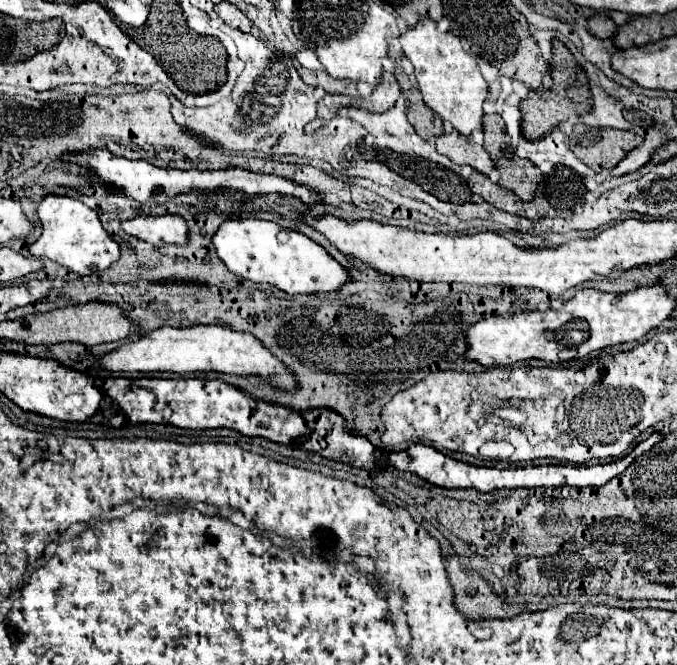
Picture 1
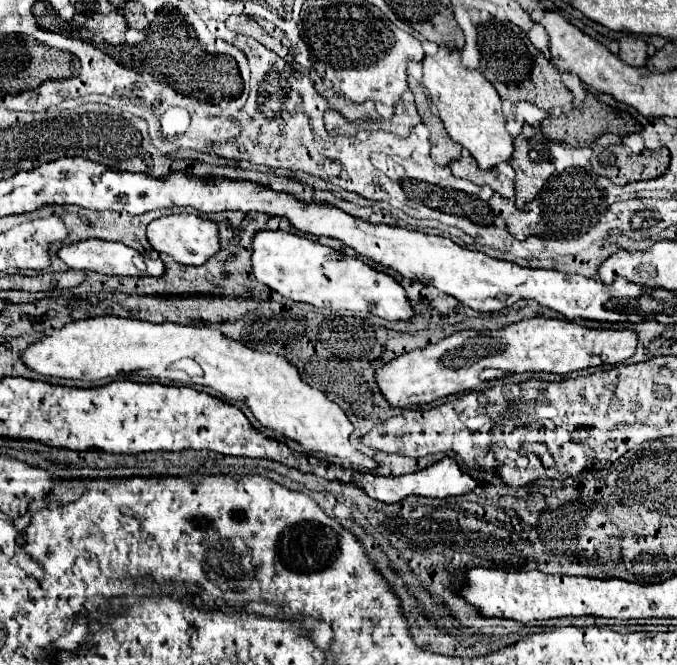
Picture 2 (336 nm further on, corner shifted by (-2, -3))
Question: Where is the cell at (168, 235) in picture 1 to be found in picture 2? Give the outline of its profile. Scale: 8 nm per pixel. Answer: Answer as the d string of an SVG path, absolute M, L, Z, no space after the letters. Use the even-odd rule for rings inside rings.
M195 214L161 216L147 226L147 240L157 252L173 256L175 262L199 266L215 254L215 222L203 220Z

